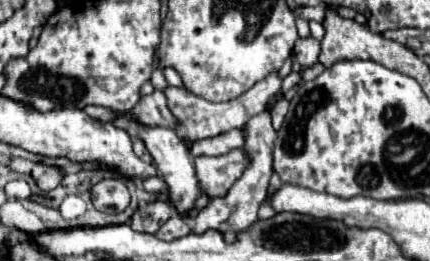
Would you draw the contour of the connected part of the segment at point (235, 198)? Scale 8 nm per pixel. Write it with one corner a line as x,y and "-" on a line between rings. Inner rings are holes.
261,112
253,116
247,122
247,136
245,136
245,152
251,158
251,166
243,172
243,176
229,188
225,196
213,198
197,216
195,216
195,228
193,234
201,234
207,230
219,230
225,236
225,242
237,240
237,236
245,230
249,230
257,222
257,210
267,198
267,186
273,172
273,142
277,138
277,132
271,126
269,112

